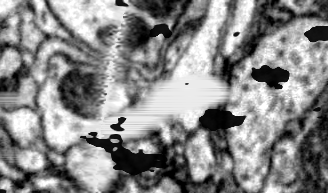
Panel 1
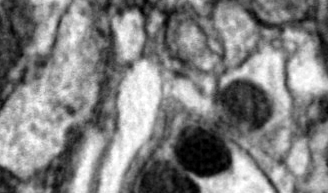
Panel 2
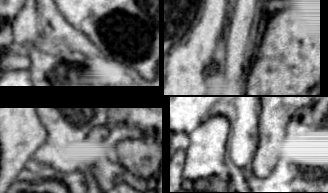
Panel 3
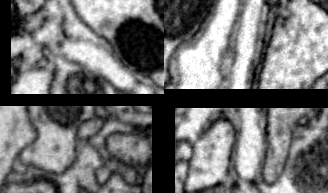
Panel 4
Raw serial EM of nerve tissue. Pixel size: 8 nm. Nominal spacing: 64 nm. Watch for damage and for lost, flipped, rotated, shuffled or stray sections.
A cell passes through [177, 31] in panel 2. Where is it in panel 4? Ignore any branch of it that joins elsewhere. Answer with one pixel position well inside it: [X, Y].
[135, 148]

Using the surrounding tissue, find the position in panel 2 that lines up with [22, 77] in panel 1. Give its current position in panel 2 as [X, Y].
[305, 122]

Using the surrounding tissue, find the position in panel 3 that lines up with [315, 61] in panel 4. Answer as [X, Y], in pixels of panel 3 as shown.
[307, 67]

